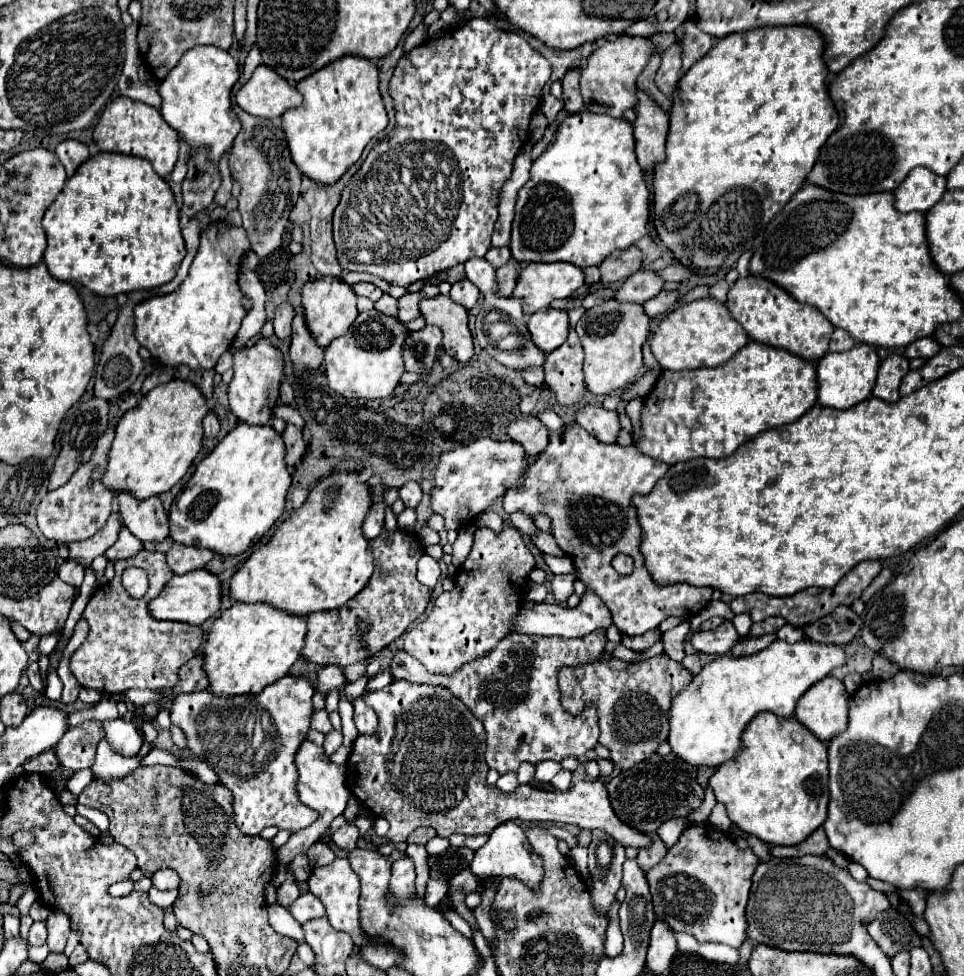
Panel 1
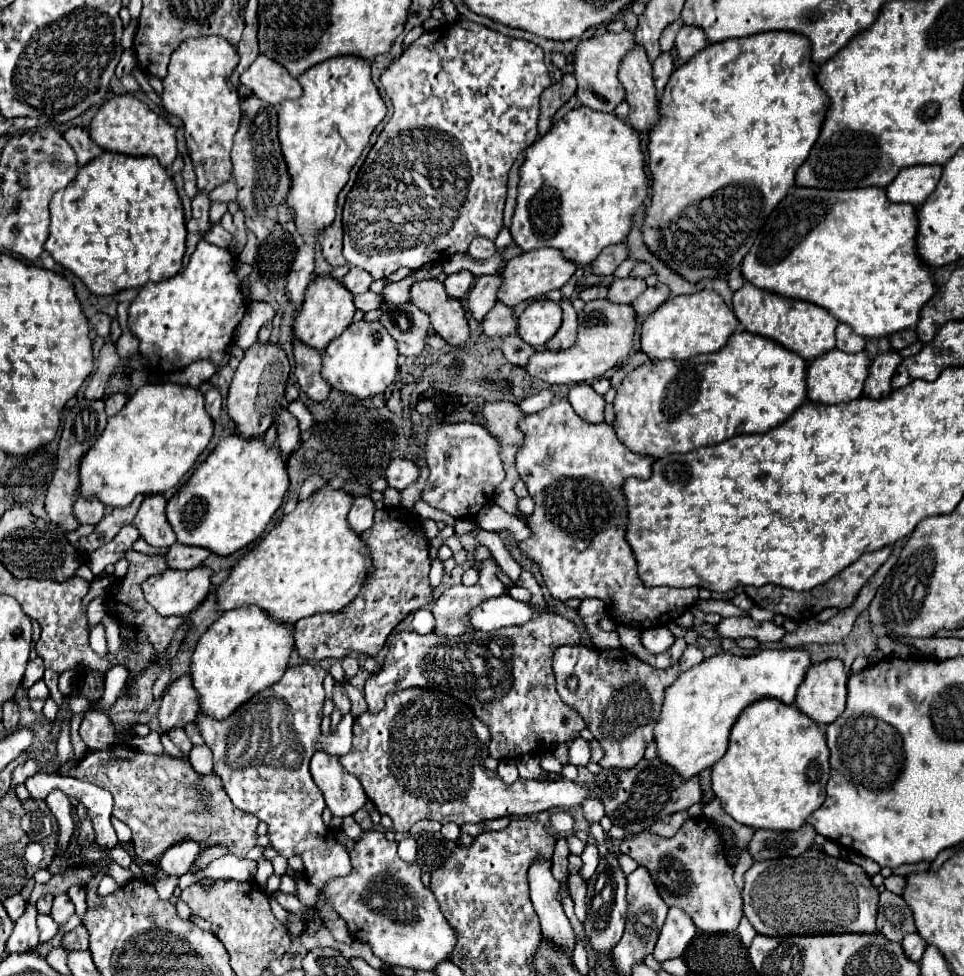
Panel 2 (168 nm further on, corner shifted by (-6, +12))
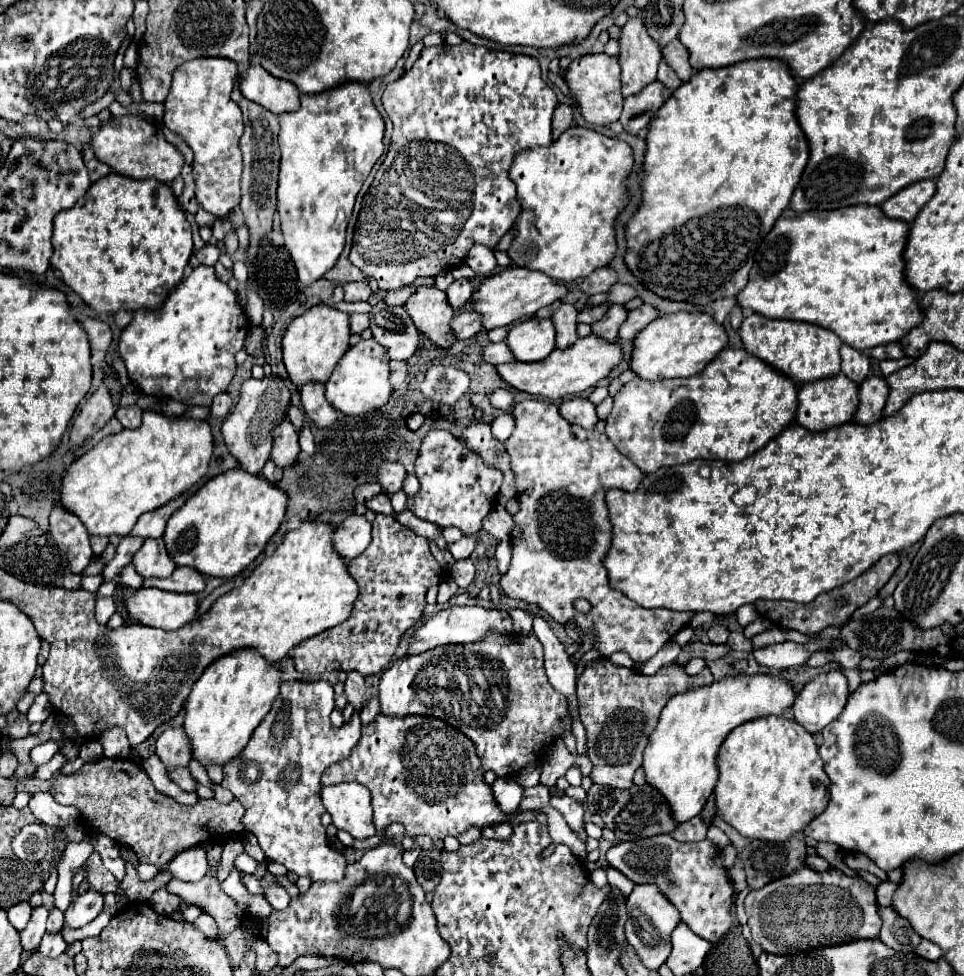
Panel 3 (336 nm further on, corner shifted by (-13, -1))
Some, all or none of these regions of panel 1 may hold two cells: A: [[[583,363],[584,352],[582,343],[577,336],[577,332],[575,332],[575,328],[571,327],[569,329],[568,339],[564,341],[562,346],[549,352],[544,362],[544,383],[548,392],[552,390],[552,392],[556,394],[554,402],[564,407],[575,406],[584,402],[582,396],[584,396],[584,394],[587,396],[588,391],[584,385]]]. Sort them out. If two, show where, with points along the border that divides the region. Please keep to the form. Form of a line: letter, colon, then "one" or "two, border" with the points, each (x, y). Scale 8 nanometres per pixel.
A: one

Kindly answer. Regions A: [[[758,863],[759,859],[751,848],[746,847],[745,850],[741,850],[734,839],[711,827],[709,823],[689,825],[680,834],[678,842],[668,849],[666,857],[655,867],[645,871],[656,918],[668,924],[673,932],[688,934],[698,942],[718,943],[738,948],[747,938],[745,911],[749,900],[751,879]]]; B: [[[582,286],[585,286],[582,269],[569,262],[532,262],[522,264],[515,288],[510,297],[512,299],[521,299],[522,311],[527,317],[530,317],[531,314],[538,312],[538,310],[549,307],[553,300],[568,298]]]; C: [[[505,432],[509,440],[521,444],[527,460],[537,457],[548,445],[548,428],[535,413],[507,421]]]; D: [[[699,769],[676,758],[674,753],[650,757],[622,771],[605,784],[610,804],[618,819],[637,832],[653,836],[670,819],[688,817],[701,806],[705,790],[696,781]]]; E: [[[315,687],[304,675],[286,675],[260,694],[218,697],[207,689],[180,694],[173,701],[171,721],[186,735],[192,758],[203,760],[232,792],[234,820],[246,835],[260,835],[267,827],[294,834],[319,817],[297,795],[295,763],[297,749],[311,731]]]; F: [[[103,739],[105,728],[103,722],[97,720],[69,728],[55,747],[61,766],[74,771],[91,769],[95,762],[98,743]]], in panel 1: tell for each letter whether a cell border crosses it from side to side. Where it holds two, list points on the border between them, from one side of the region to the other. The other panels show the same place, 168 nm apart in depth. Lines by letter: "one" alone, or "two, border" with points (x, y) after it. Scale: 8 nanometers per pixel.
A: one
B: one
C: one
D: one
E: one
F: one

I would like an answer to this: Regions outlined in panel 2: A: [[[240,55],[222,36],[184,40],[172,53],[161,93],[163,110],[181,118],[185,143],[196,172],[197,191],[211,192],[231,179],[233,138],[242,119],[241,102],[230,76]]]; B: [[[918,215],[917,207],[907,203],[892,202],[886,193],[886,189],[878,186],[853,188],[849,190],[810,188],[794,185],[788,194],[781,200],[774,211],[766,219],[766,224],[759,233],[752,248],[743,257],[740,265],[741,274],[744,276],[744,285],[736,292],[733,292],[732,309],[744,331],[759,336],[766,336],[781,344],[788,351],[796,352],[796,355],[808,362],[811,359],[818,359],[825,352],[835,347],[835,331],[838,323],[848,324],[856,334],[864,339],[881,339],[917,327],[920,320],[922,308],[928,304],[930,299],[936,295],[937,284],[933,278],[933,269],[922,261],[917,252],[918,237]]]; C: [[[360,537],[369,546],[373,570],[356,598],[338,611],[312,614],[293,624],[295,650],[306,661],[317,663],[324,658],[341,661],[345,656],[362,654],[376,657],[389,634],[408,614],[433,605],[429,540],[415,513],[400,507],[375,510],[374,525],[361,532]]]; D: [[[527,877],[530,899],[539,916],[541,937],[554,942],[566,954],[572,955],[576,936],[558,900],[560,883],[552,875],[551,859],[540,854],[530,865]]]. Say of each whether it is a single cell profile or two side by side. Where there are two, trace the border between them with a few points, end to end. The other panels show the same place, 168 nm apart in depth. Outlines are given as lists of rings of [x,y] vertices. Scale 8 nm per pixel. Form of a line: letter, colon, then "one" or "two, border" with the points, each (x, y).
A: one
B: two, border (745, 281), (781, 295), (806, 299), (821, 305), (839, 322)
C: one
D: one

